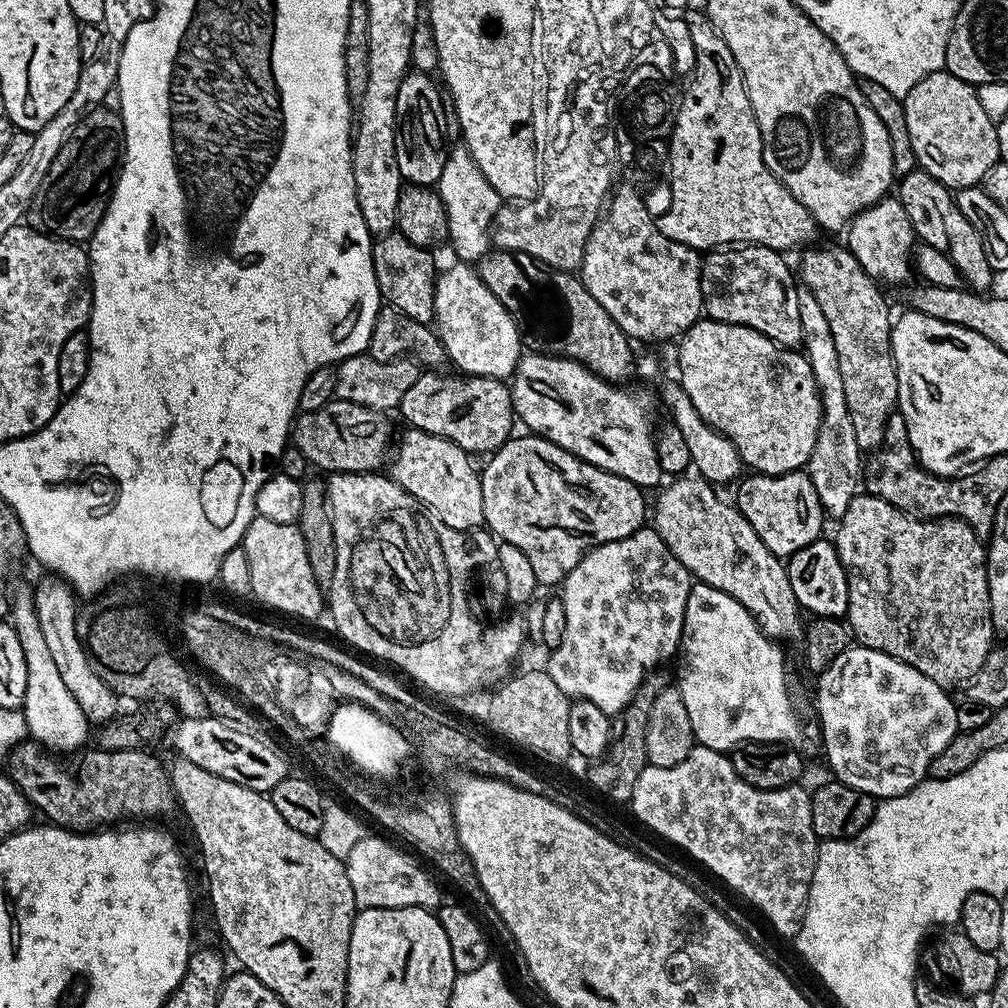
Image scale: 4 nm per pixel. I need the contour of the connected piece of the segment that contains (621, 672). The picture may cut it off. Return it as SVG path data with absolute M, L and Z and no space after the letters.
M645 526L626 538L591 548L558 588L558 599L566 610L566 634L558 647L551 649L546 664L558 690L572 700L594 702L603 712L623 712L644 679L657 671L663 660L679 653L686 598L690 598L693 583L686 566L674 558L655 527Z

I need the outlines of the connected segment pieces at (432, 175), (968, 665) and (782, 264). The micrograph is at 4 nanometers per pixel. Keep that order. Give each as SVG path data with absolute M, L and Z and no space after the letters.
M411 71L404 76L398 90L398 102L395 103L395 157L398 160L400 177L409 185L437 185L449 153L448 145L446 146L446 102L437 81L434 78L433 80L426 74Z
M867 494L854 495L844 516L838 520L835 526L837 526L836 536L834 535L836 553L846 570L846 578L848 579L846 623L852 629L855 643L861 648L873 648L879 652L884 652L887 656L906 662L906 666L914 666L914 670L926 674L926 678L930 678L945 690L952 690L955 684L967 685L968 681L974 678L974 674L978 674L978 670L982 670L982 662L986 662L986 658L994 647L994 641L992 641L992 636L994 637L992 603L988 589L988 554L982 537L965 520L955 518L921 520L914 516L908 516L882 498Z
M725 246L712 250L700 265L700 285L707 319L741 324L766 334L782 348L799 349L803 342L798 316L798 280L781 253L759 246Z

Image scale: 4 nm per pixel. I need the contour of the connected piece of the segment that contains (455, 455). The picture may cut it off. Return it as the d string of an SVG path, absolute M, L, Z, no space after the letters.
M414 427L404 431L396 444L396 458L388 469L392 480L423 502L446 526L463 532L481 529L485 525L482 486L479 471L474 468L469 453L444 436L432 435Z

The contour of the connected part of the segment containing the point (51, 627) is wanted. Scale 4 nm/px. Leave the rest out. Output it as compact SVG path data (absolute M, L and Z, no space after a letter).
M59 578L48 579L52 580L44 580L40 585L35 585L34 595L38 610L38 624L50 654L54 654L54 662L58 665L58 675L62 677L62 682L66 682L66 690L74 694L74 702L82 706L89 722L96 726L109 723L117 715L115 712L118 697L109 684L102 682L102 678L94 670L78 627L78 608L76 612L74 605L64 604L63 592L66 592L64 581Z

